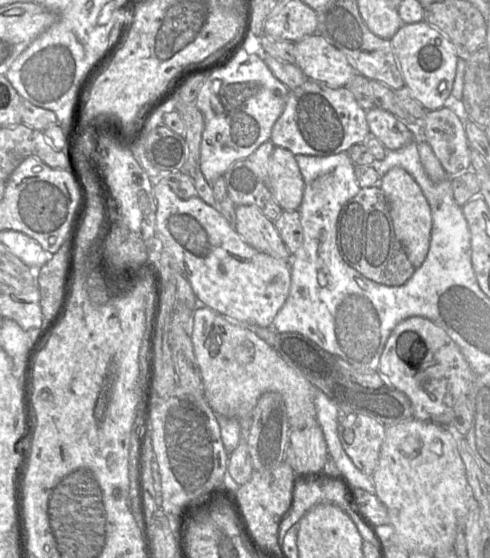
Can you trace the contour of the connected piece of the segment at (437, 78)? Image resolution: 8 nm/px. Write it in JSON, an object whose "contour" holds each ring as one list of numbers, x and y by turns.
{"contour":[[425,21,402,24,390,39,405,87,427,111,444,107,451,94,459,57,451,41]]}

